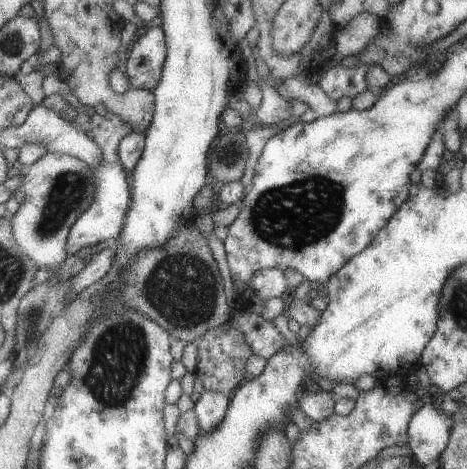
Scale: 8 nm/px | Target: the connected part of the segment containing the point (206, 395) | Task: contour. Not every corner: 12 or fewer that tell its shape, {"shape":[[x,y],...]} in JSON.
{"shape":[[205,390],[194,405],[199,434],[224,418],[230,397]]}

